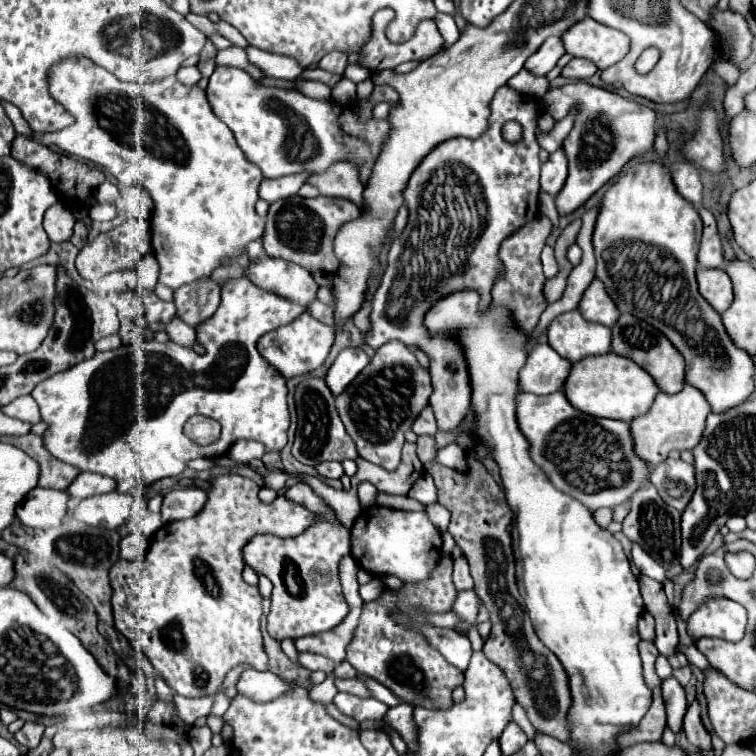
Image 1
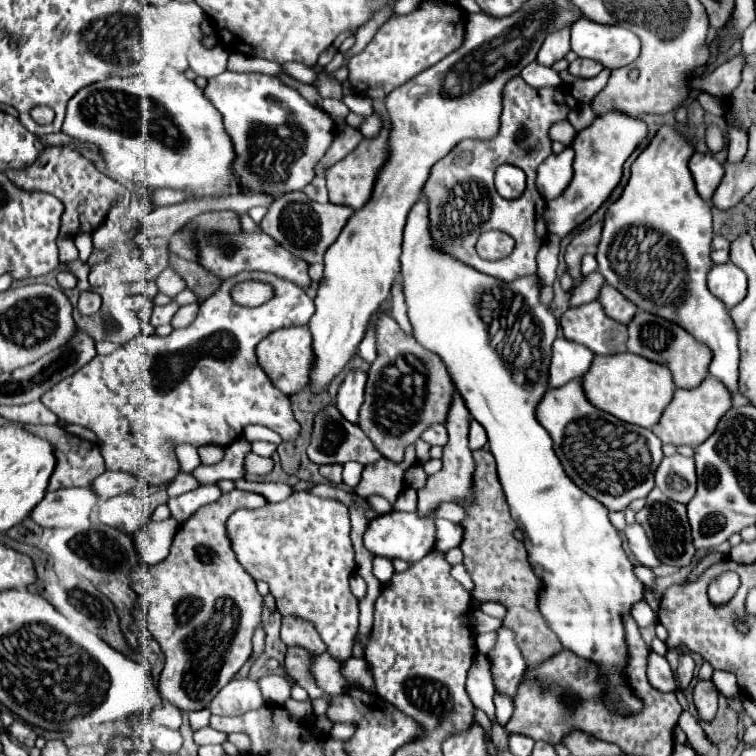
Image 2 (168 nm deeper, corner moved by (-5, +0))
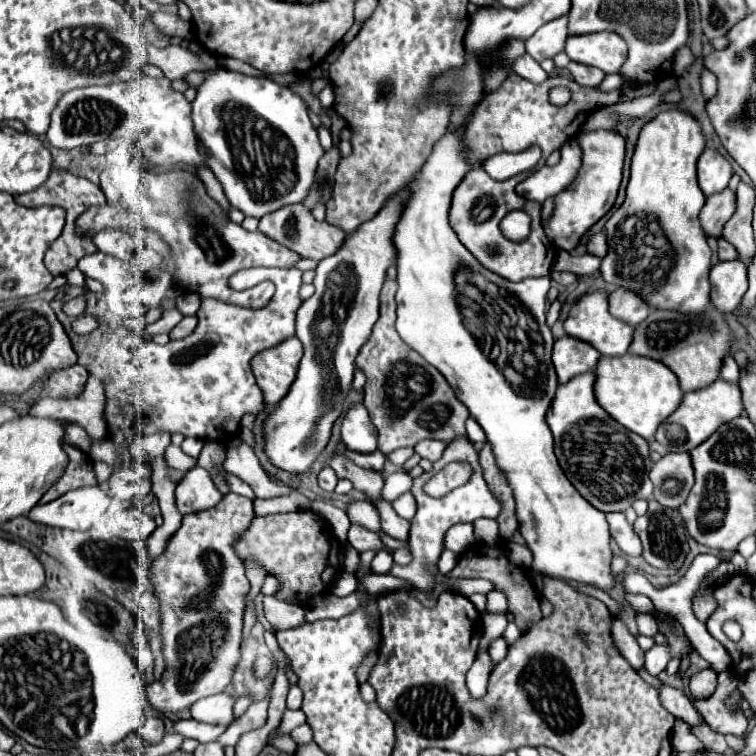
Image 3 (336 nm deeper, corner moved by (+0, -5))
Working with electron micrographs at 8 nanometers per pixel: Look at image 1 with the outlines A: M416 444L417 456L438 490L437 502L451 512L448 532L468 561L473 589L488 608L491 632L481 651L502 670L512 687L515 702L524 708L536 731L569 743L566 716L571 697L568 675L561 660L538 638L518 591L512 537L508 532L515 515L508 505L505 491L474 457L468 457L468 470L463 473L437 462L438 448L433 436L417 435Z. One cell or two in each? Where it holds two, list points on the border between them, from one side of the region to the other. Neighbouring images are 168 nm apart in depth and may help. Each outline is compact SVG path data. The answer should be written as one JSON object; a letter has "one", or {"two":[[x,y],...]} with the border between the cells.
{"A":"one"}

